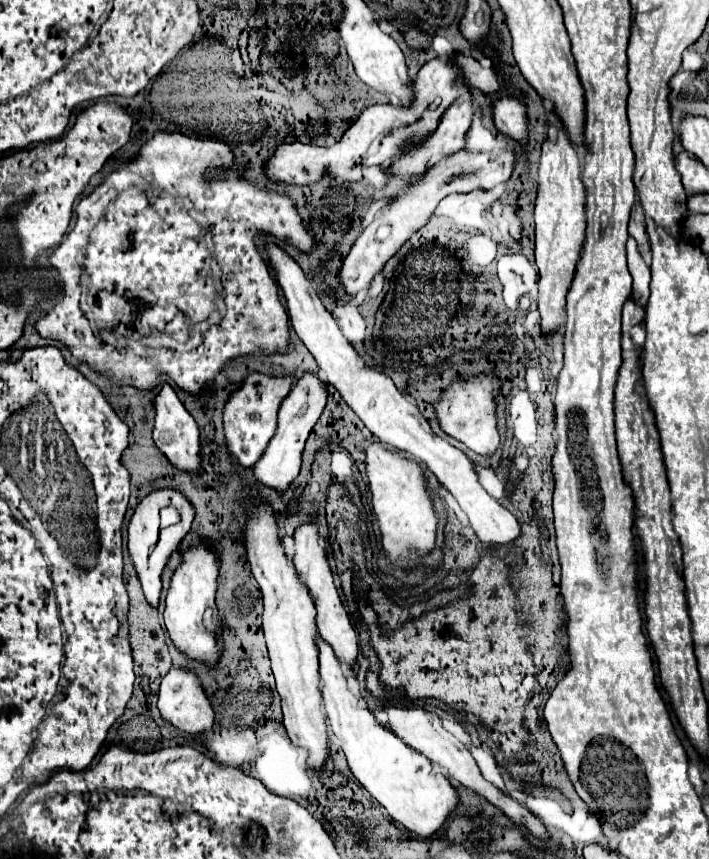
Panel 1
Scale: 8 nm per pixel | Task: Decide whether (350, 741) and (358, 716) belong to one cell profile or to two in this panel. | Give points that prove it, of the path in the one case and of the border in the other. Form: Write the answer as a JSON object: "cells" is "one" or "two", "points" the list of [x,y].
{"cells":"one","points":[[353,729]]}

